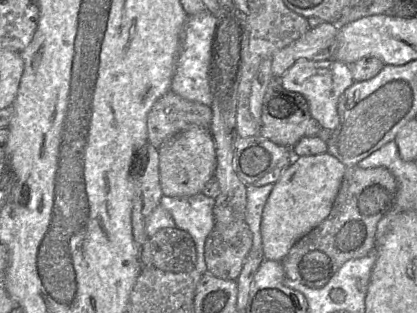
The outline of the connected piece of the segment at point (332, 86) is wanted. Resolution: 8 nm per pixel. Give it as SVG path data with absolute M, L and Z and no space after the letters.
M337 60L296 61L284 75L280 77L284 89L301 94L308 103L309 111L322 129L334 131L339 124L337 104L340 95L350 87L354 80L350 65Z

